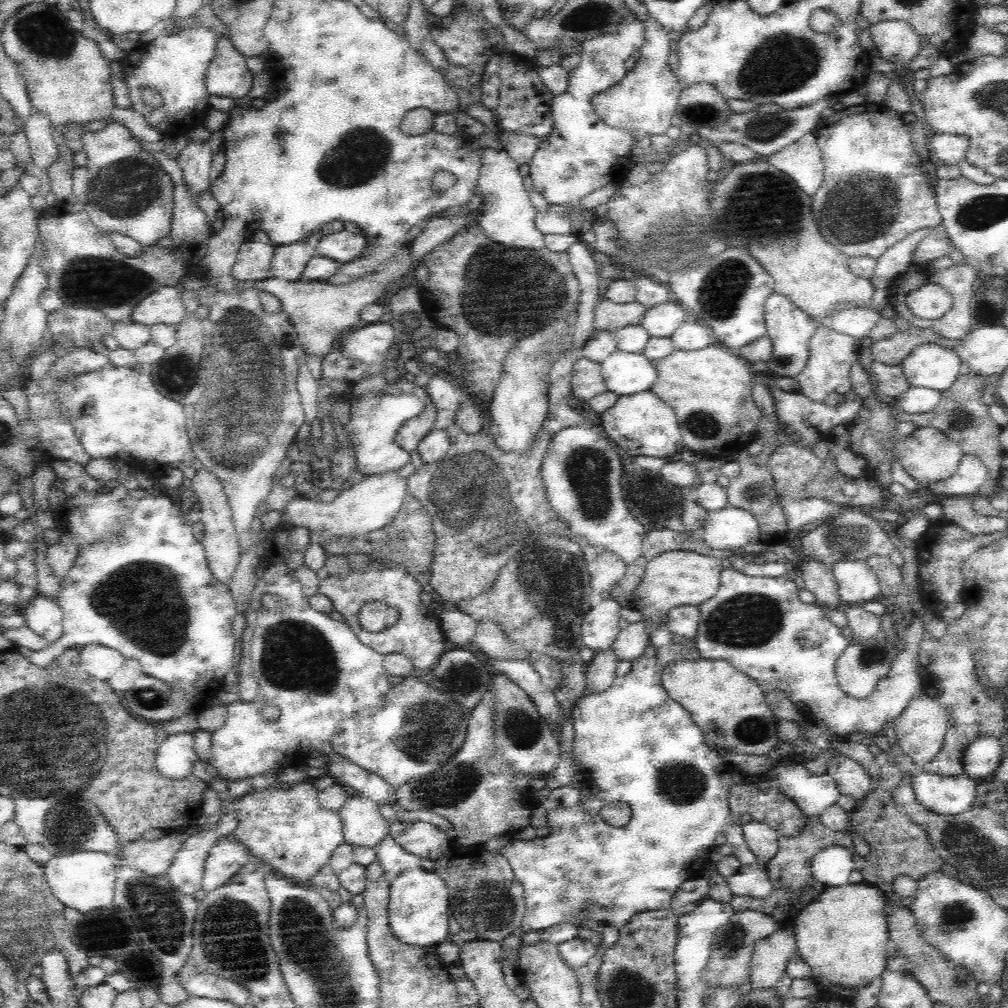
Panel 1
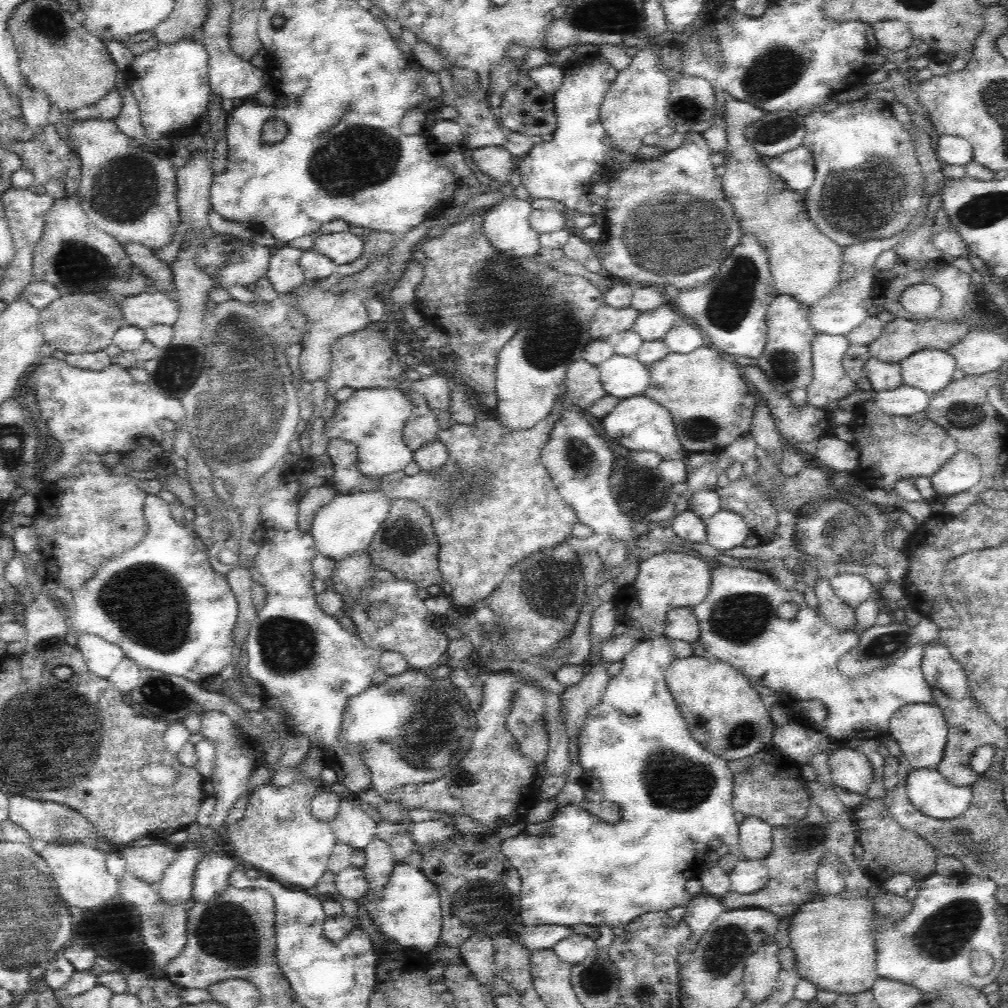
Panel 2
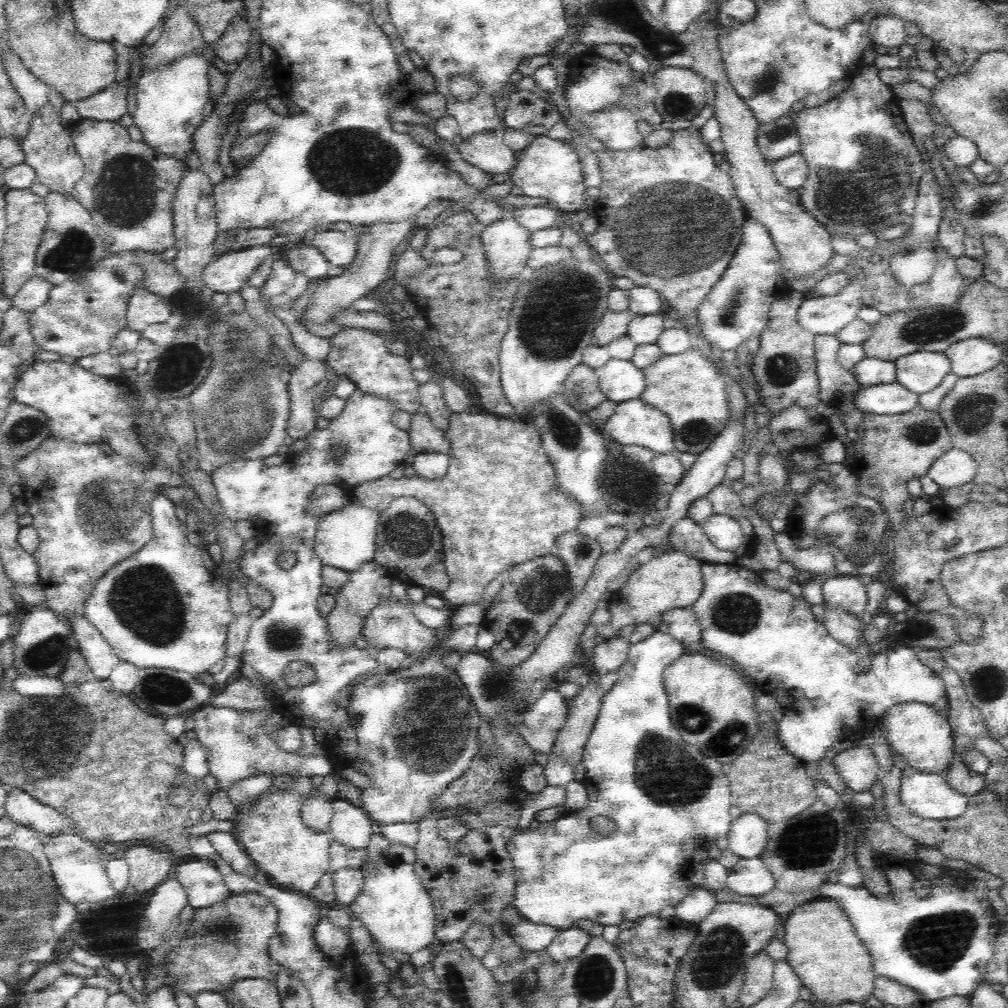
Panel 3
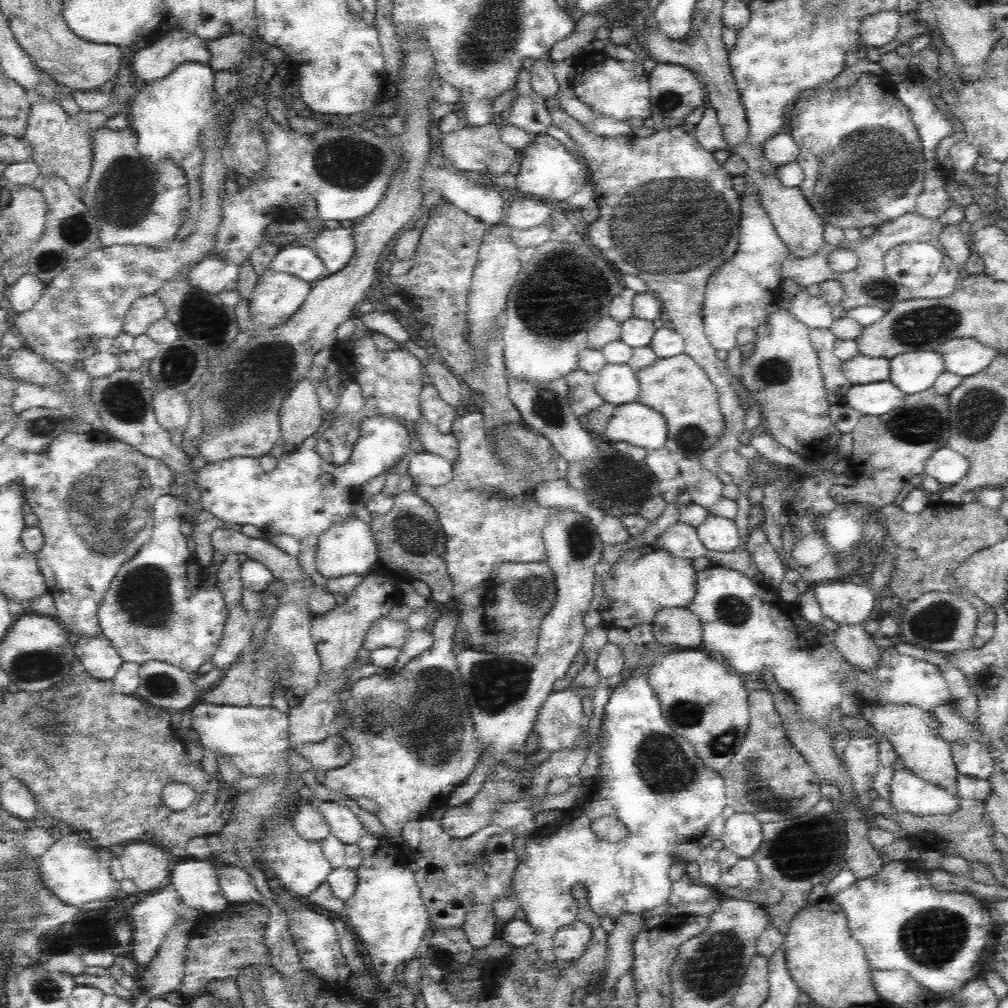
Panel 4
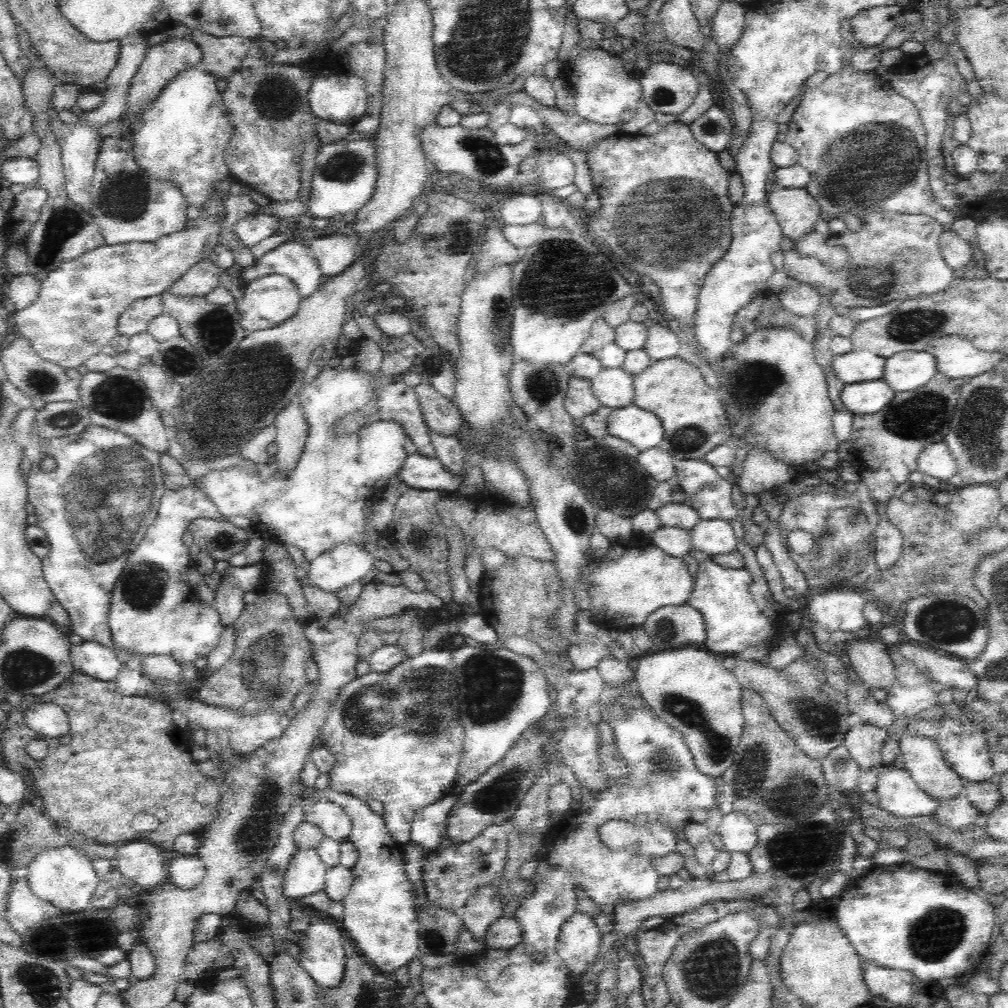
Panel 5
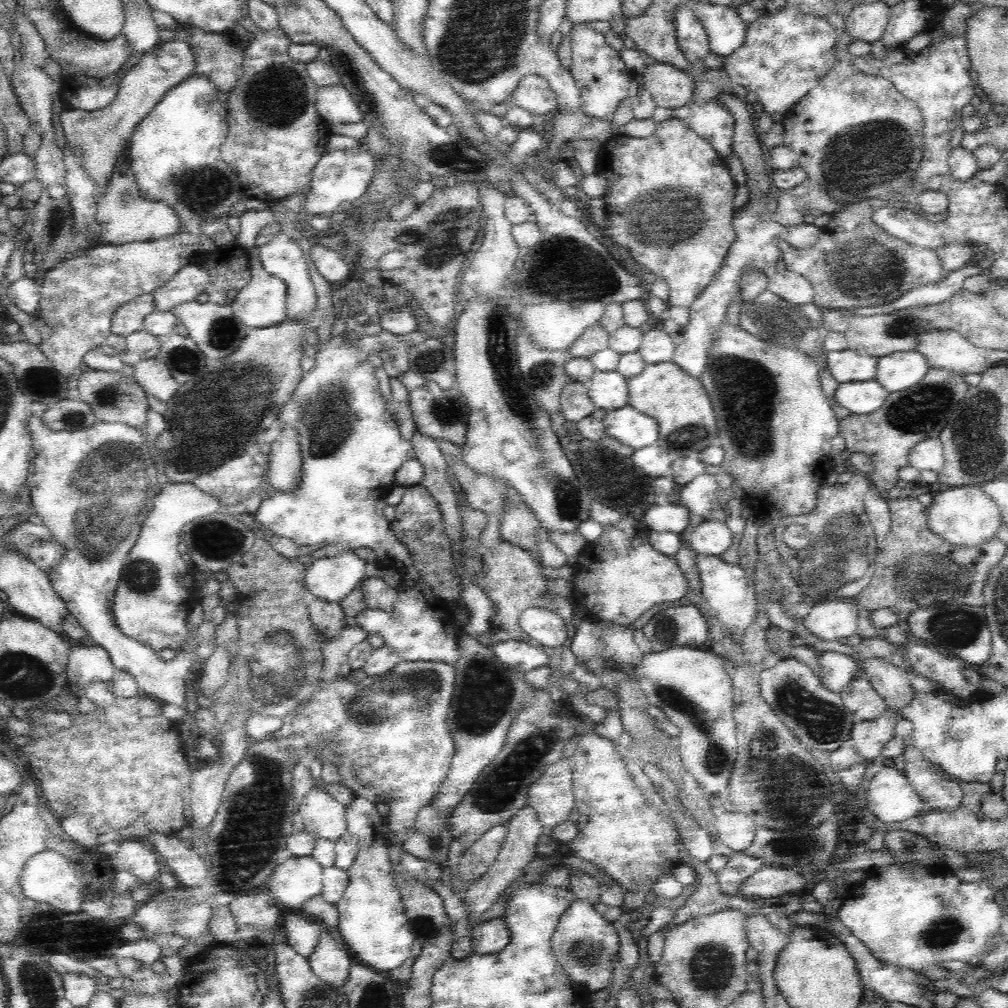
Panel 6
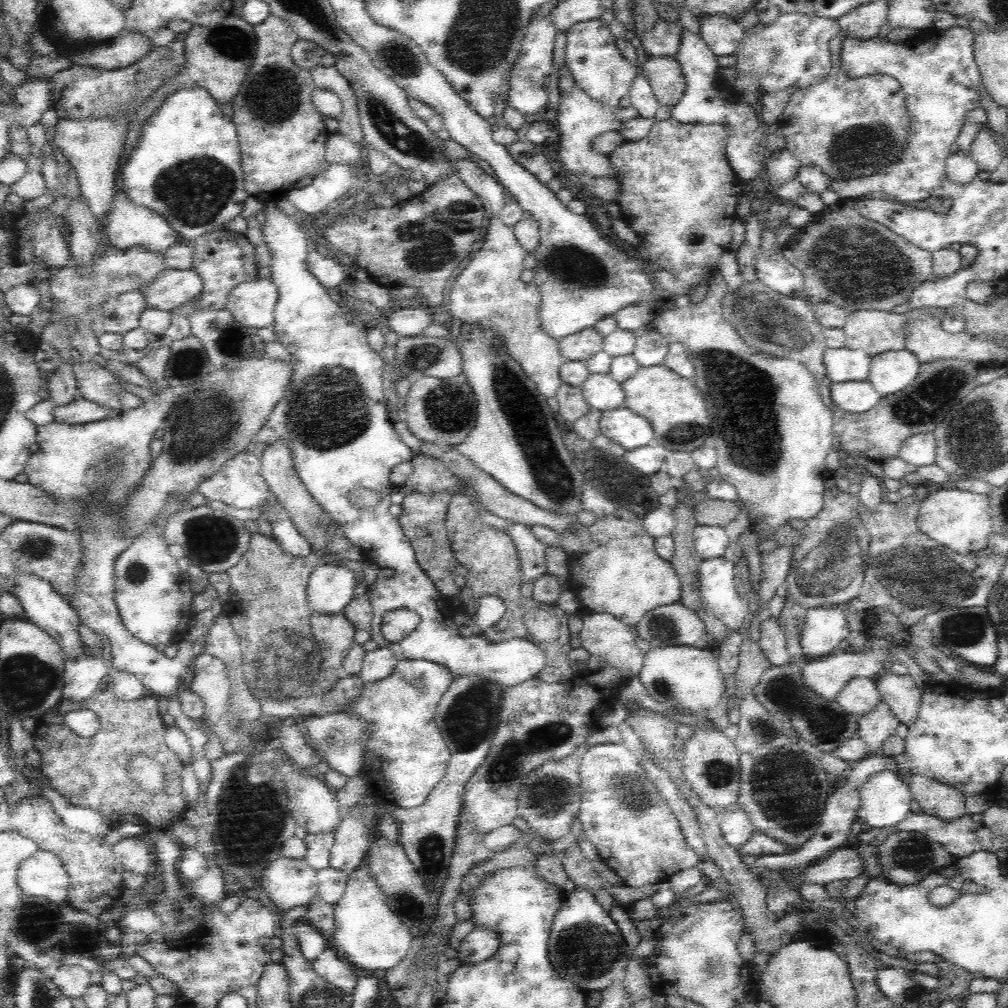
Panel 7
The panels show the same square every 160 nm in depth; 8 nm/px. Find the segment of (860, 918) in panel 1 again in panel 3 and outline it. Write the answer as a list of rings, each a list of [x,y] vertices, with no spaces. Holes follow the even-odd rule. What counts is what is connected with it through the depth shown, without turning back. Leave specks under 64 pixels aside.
[[[818,898],[794,909],[785,922],[784,944],[788,947],[786,960],[798,975],[802,984],[822,1000],[826,1006],[847,1002],[862,1002],[873,994],[874,981],[877,974],[873,970],[872,959],[864,943],[856,936],[856,931],[836,900]]]

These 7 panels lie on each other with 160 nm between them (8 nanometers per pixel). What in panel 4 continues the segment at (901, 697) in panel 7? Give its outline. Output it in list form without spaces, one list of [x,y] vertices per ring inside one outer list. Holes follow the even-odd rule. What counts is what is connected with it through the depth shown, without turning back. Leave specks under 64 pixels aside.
[[[864,624],[851,626],[838,625],[838,629],[830,635],[831,643],[837,648],[838,652],[847,664],[853,665],[853,670],[862,671],[863,673],[871,673],[876,670],[879,659],[881,659],[881,649],[874,642],[874,636],[870,636],[865,631]]]

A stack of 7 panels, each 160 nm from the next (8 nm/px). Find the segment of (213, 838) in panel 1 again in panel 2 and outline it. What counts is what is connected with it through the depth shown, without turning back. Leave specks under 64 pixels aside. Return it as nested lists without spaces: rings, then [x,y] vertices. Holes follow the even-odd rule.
[[[218,710],[203,712],[201,716],[201,727],[199,733],[204,739],[216,743],[216,760],[212,768],[210,780],[213,783],[213,793],[216,802],[211,812],[211,821],[209,826],[216,831],[223,831],[226,827],[225,820],[229,815],[230,808],[234,802],[250,792],[249,778],[251,772],[256,767],[262,767],[264,764],[264,747],[256,736],[252,736],[242,730],[242,727],[236,726],[230,717]],[[184,845],[172,864],[164,871],[163,877],[151,884],[164,903],[183,905],[192,898],[194,870],[202,858],[204,849],[206,848],[202,848],[202,845]]]

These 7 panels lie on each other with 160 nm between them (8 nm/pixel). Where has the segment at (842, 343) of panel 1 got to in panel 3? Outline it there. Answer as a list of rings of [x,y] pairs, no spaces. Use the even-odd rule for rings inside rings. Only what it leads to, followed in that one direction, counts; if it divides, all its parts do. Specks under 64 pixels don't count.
[[[818,334],[814,336],[816,350],[817,377],[819,378],[820,400],[825,404],[839,408],[840,404],[848,398],[852,398],[858,390],[860,383],[851,371],[846,370],[841,364],[838,364],[837,353],[840,344],[843,342],[836,335]]]

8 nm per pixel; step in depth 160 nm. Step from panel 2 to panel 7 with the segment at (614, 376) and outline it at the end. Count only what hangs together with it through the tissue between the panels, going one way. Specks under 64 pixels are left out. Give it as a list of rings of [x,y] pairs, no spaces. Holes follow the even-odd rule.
[[[590,373],[580,387],[591,409],[607,411],[625,406],[622,383],[616,382],[608,374]]]

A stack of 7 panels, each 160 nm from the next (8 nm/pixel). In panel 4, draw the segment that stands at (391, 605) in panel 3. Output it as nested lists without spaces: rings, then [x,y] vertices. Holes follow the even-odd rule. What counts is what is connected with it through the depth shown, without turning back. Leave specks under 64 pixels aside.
[[[382,617],[373,624],[373,628],[365,636],[363,646],[369,651],[380,647],[400,648],[408,640],[413,631],[407,628],[405,622],[399,622],[388,617]]]

